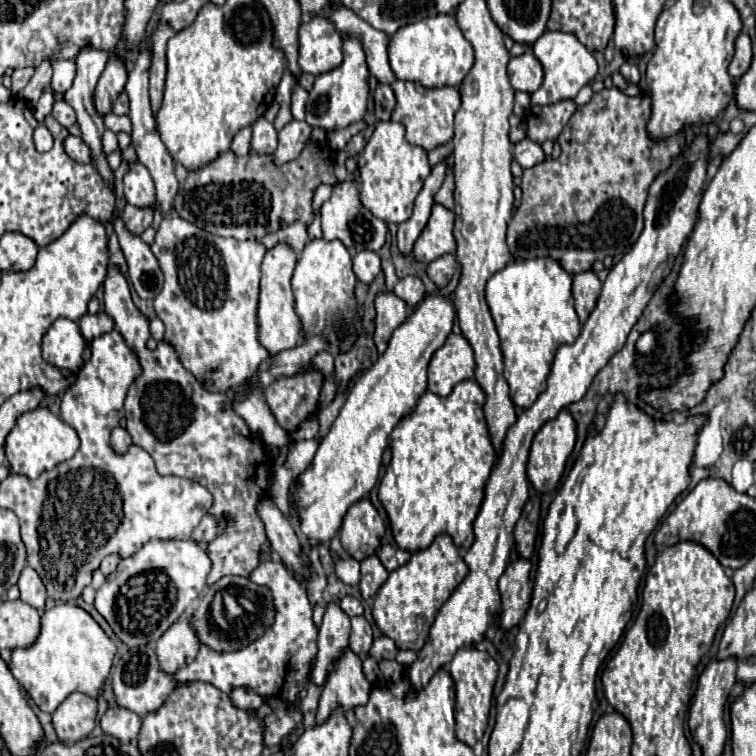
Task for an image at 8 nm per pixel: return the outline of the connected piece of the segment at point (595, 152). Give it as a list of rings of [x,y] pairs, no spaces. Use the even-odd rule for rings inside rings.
[[[618,87],[594,93],[590,103],[576,109],[572,119],[558,135],[562,155],[558,159],[542,161],[522,175],[522,199],[508,225],[508,247],[516,261],[552,257],[570,275],[592,269],[592,263],[604,257],[620,257],[636,243],[642,231],[642,209],[648,197],[652,179],[672,163],[684,147],[684,133],[678,131],[668,139],[650,137],[646,125],[652,115],[652,101],[648,93],[630,97]]]

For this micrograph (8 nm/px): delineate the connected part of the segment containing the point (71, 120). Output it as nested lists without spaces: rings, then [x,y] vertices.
[[[62,99],[54,103],[54,107],[52,107],[52,117],[54,117],[60,125],[64,125],[64,127],[70,127],[70,125],[76,123],[76,113],[74,113],[72,107],[70,107],[68,103],[64,103]]]

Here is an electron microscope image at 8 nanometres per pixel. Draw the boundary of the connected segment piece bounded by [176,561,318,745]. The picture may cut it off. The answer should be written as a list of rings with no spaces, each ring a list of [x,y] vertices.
[[[264,561],[252,573],[250,579],[260,585],[272,587],[274,603],[276,603],[276,623],[250,647],[216,655],[216,651],[208,651],[208,647],[200,647],[196,659],[176,673],[176,681],[208,681],[222,691],[232,691],[236,687],[252,687],[260,691],[264,699],[270,703],[272,713],[264,719],[264,745],[280,745],[288,735],[292,735],[302,721],[298,707],[294,705],[296,693],[302,689],[304,679],[310,671],[310,661],[316,655],[316,635],[318,629],[312,623],[312,605],[306,597],[304,587],[296,581],[292,573],[282,563]]]

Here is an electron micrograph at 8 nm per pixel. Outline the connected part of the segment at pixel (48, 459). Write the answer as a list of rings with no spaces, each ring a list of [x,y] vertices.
[[[36,407],[32,411],[26,411],[18,417],[16,425],[12,427],[12,431],[6,437],[6,459],[8,465],[12,469],[12,473],[18,475],[26,475],[30,479],[38,477],[42,471],[48,471],[52,467],[56,467],[58,463],[62,463],[64,459],[70,459],[80,447],[80,439],[76,435],[76,431],[66,425],[58,415],[54,415],[48,407]]]

